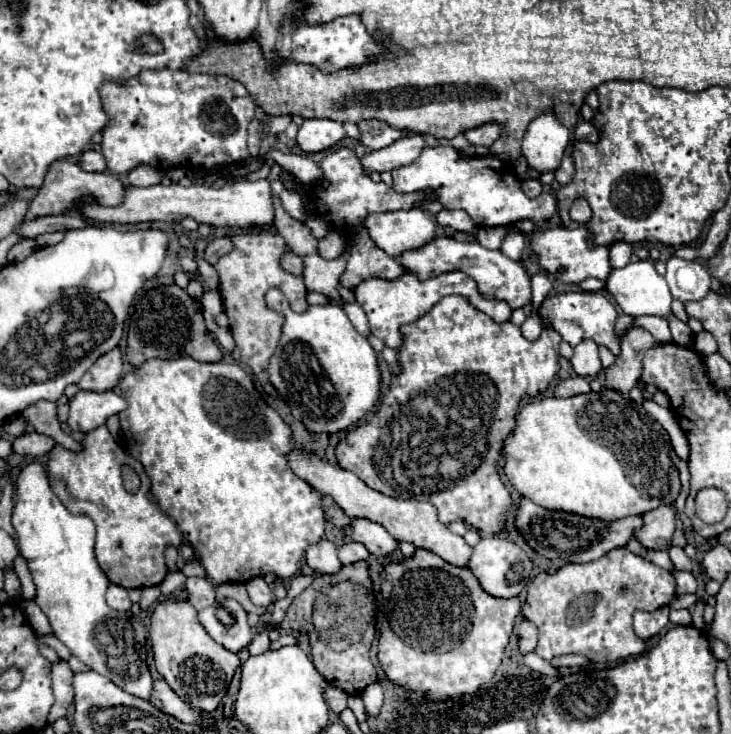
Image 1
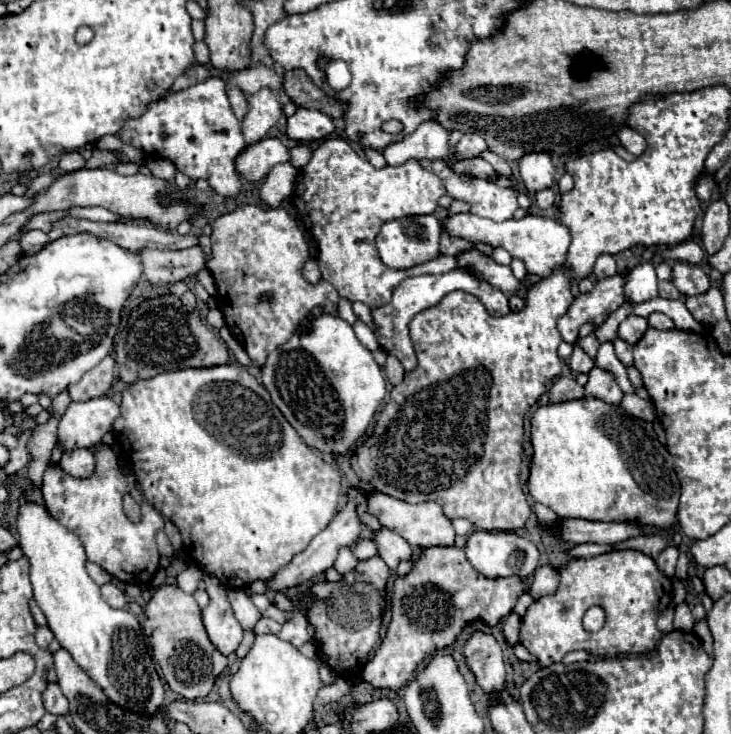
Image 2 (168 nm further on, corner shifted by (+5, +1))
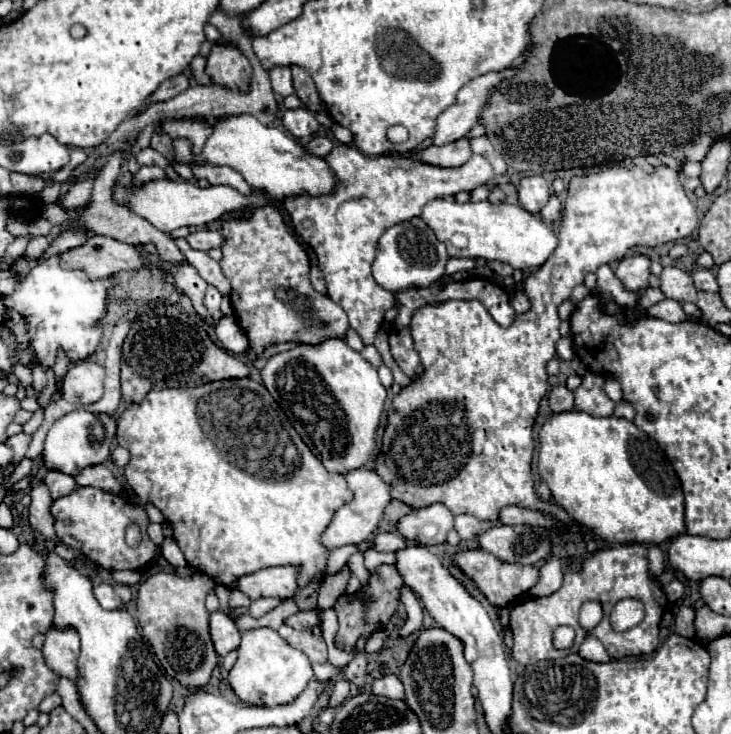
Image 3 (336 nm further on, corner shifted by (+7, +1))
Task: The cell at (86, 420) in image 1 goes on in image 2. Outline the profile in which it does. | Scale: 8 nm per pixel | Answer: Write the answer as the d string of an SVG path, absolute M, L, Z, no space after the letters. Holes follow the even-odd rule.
M109 396L93 398L87 402L71 402L59 420L61 448L93 448L93 446L97 446L101 442L101 438L111 430L111 424L117 416L119 416L119 406Z

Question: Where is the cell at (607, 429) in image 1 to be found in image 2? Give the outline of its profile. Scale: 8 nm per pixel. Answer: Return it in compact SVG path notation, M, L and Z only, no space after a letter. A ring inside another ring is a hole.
M599 398L539 406L531 416L531 446L529 494L535 502L551 508L561 518L583 518L593 522L637 520L659 528L669 528L677 520L679 480L673 470L673 458L659 442L653 424L631 416L621 406L611 406Z

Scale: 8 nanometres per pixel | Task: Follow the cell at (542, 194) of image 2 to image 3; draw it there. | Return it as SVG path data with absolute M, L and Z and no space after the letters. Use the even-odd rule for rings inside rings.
M551 194L547 206L541 210L541 218L545 222L549 222L549 224L553 224L553 222L557 222L561 218L561 202L559 202L557 194Z

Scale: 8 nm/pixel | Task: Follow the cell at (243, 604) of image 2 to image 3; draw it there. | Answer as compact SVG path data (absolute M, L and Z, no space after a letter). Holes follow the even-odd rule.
M255 628L241 634L237 662L229 672L233 692L253 706L281 706L293 702L313 678L311 662L301 650L289 646L273 628Z

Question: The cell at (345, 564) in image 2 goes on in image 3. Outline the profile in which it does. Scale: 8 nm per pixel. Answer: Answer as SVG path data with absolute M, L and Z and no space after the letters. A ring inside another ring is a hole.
M367 550L365 552L365 566L373 572L377 566L381 566L381 564L395 564L395 554L393 552L389 552L389 554L385 554L385 552L377 552L377 550Z

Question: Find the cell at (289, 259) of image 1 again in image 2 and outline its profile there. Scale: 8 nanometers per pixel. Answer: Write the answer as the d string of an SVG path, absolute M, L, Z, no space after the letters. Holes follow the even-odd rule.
M311 258L311 260L307 260L305 262L305 266L303 266L303 278L307 280L307 282L311 282L311 284L315 284L315 282L319 282L319 278L321 278L321 272L319 272L319 266L317 266L317 262Z

